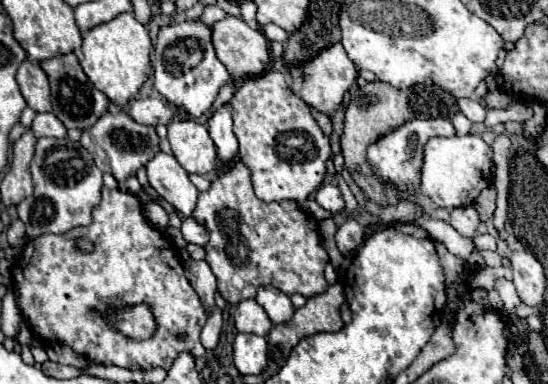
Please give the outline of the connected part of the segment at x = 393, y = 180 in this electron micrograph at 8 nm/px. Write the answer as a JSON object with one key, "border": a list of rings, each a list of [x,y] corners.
{"border":[[[413,119],[401,127],[395,127],[393,131],[385,133],[375,143],[371,143],[367,147],[367,161],[369,161],[375,177],[383,185],[393,185],[403,195],[413,197],[415,193],[419,193],[419,169],[421,169],[423,145],[431,137],[451,137],[451,135],[455,135],[455,129],[449,119],[425,119],[425,121]]]}

